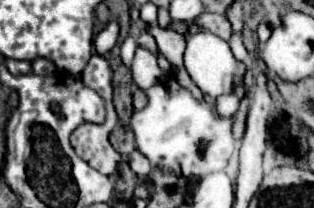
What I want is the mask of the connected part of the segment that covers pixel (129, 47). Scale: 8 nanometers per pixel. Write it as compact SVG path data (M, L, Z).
M127 37L125 39L125 43L121 45L121 59L123 59L123 63L129 67L131 65L131 61L133 61L133 51L137 49L137 43L133 41L133 37Z

